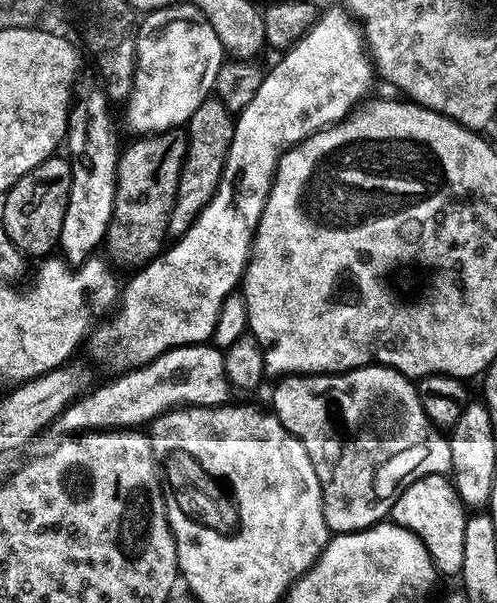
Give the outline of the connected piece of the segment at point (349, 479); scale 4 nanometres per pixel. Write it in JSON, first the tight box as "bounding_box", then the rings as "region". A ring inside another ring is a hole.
{"bounding_box":[271,363,451,533],"region":[[[375,363],[349,372],[289,374],[279,377],[275,383],[271,411],[289,434],[297,436],[302,446],[306,446],[306,454],[310,454],[310,462],[314,462],[329,533],[361,532],[363,528],[381,523],[391,513],[402,490],[412,488],[418,478],[451,473],[448,436],[433,424],[422,408],[417,385],[401,372]]]}

